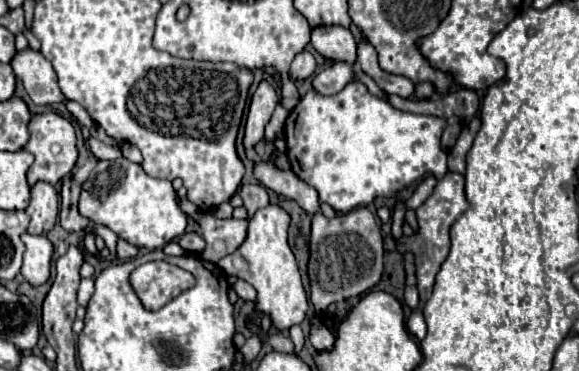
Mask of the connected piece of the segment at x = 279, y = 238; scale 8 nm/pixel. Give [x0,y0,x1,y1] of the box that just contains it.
[218,204,308,332]

